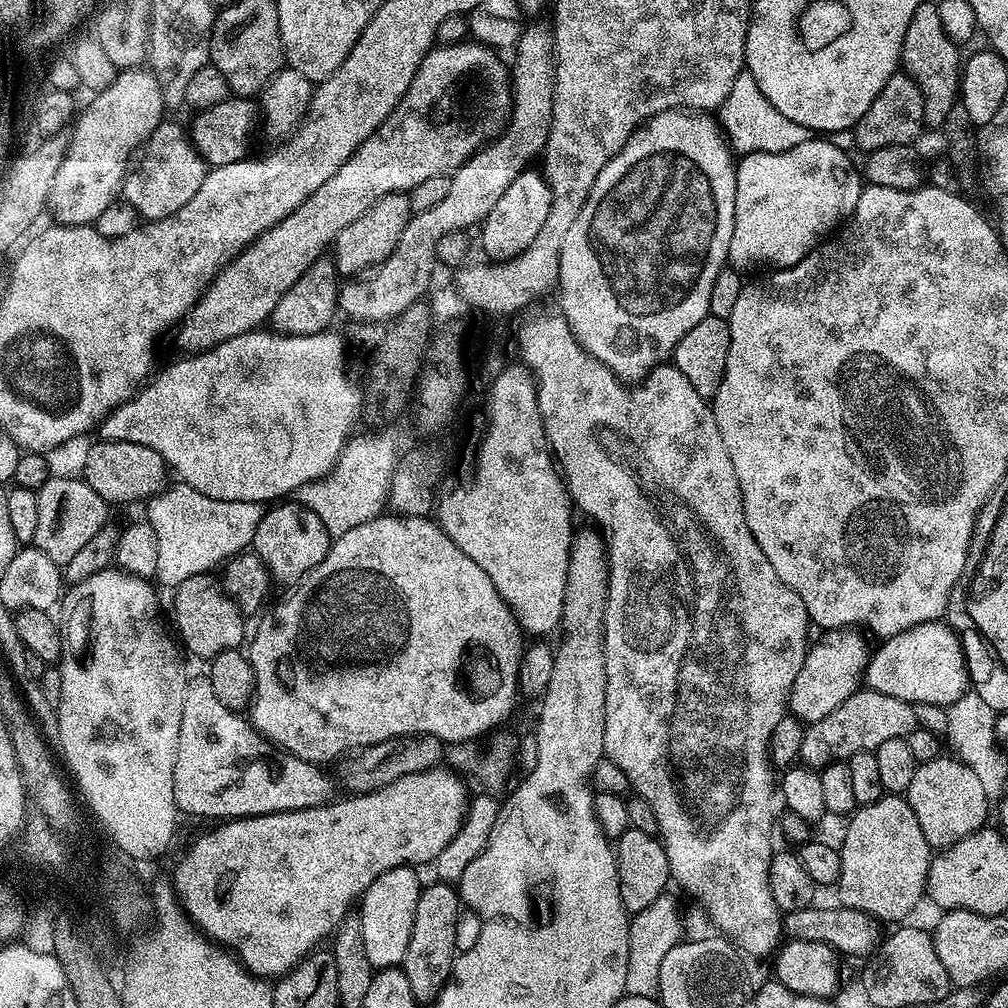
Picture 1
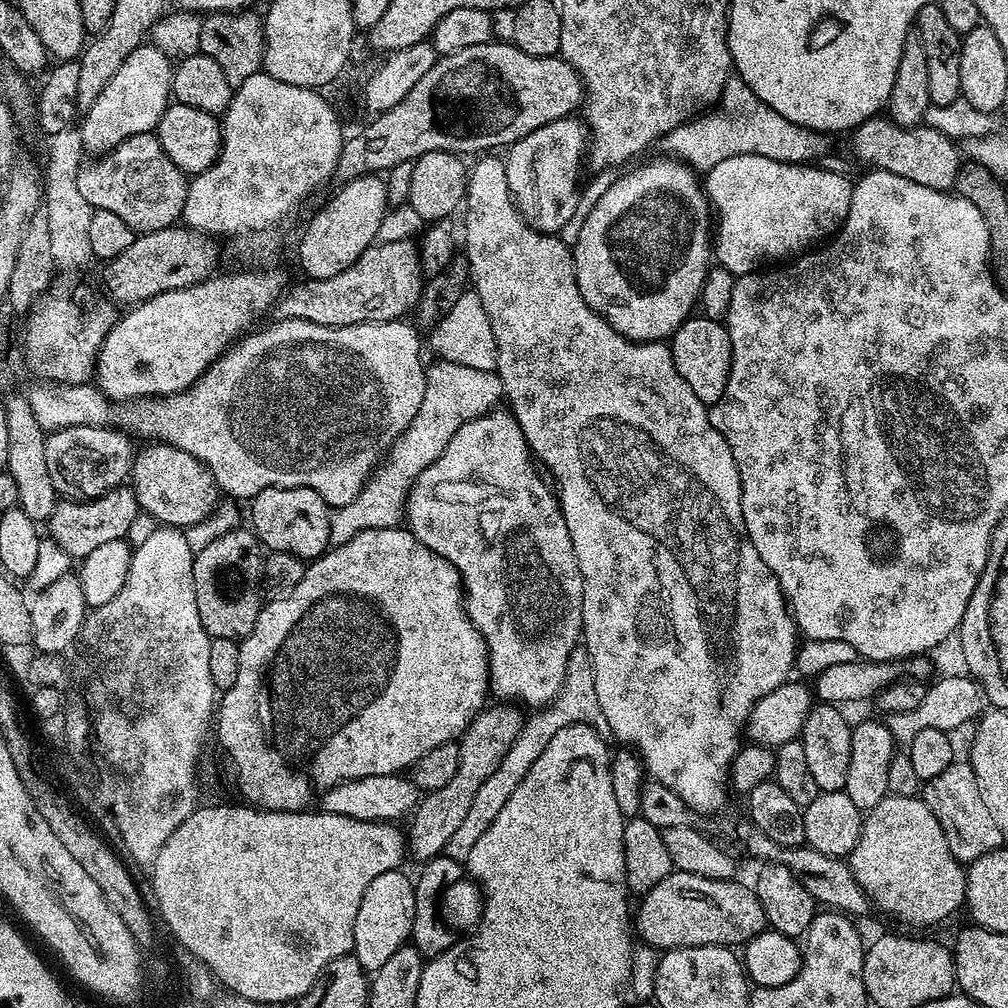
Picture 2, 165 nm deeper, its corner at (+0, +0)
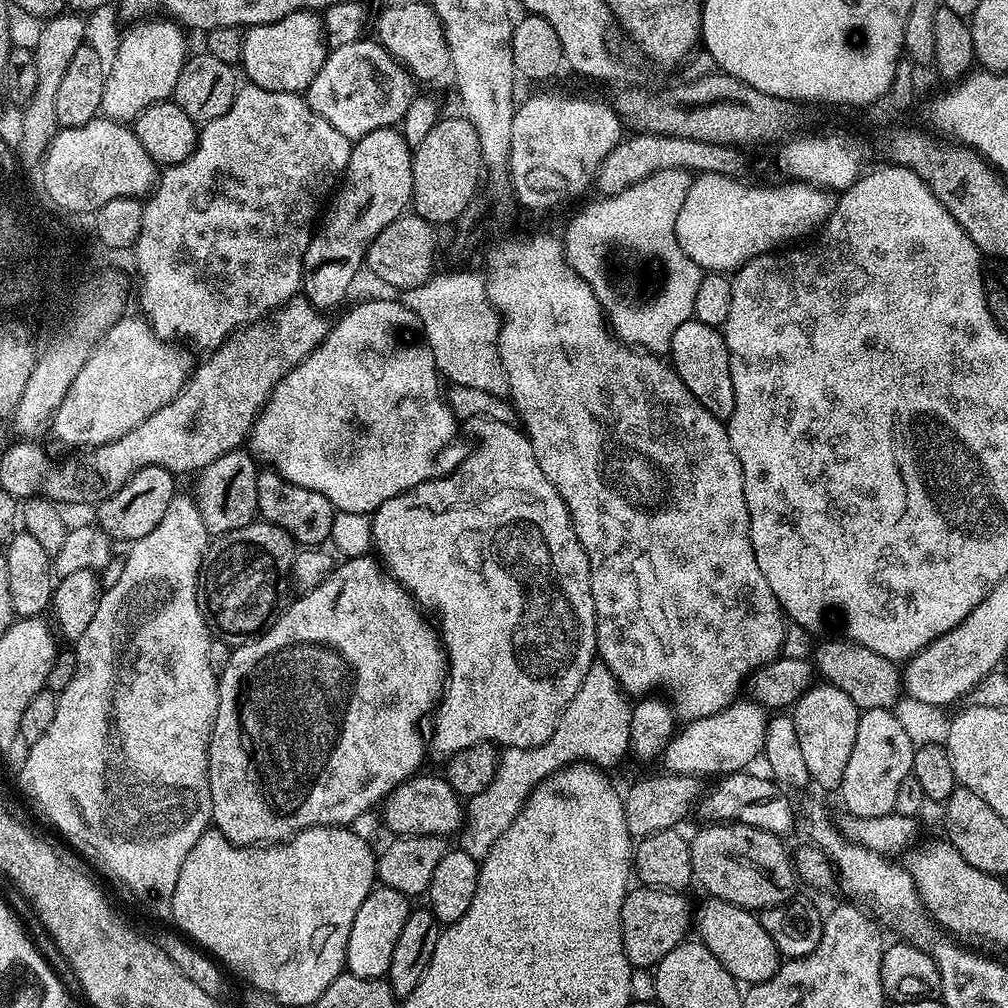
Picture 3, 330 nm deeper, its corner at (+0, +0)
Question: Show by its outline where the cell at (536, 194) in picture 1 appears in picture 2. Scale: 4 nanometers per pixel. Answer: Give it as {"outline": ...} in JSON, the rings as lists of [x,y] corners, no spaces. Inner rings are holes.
{"outline":[[[565,118],[526,134],[526,138],[507,149],[504,169],[508,189],[516,211],[537,232],[558,234],[562,226],[573,223],[581,194],[578,184],[576,188],[576,179],[580,176],[580,167],[586,164],[589,139],[590,133],[579,119]]]}

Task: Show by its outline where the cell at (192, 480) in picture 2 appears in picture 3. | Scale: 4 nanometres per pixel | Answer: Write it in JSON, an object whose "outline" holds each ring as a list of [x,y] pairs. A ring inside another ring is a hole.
{"outline":[[[237,450],[222,454],[205,468],[201,468],[196,480],[194,501],[198,514],[213,537],[223,536],[225,532],[233,532],[242,526],[253,523],[258,516],[258,475],[257,463],[247,451]]]}

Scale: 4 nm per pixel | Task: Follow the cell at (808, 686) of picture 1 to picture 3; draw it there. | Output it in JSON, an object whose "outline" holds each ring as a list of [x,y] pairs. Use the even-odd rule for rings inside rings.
{"outline":[[[751,698],[737,699],[728,708],[722,709],[718,714],[710,714],[701,720],[689,720],[683,725],[684,730],[673,735],[664,751],[663,763],[668,763],[667,771],[678,776],[694,776],[701,778],[707,776],[723,777],[725,774],[745,771],[755,760],[761,759],[766,738],[766,726],[770,716],[766,709]]]}

